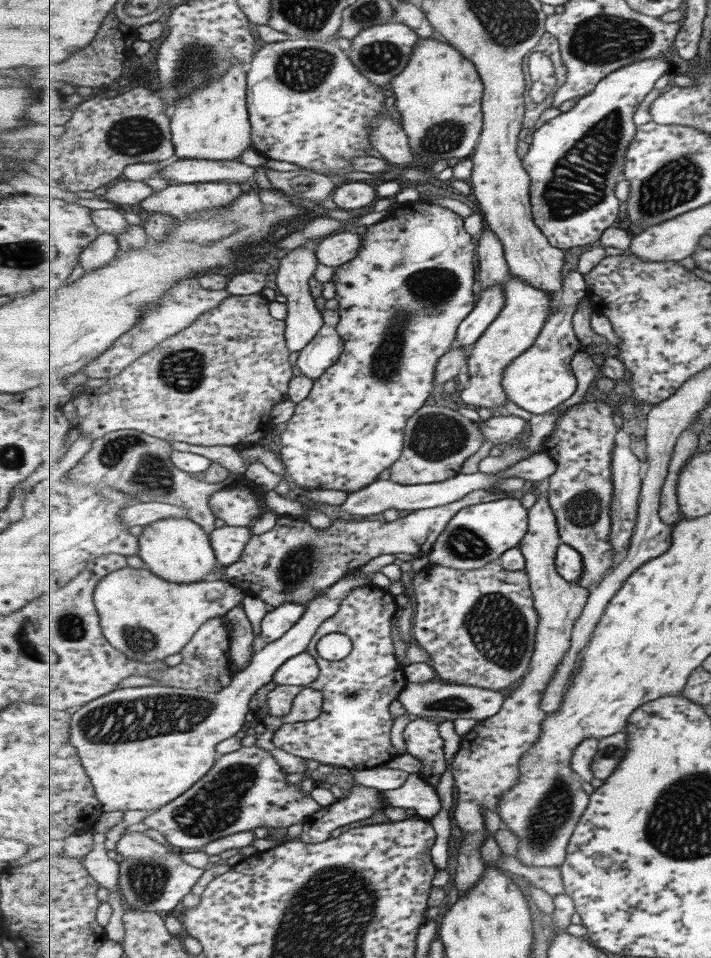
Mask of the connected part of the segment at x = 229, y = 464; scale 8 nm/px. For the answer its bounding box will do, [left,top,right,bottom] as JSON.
[171,442,249,474]

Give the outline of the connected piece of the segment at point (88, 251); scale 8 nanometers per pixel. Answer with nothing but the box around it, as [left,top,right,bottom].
[79,232,120,272]

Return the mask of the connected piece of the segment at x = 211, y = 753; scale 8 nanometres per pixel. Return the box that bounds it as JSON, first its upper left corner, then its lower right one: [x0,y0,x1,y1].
[70,569,371,812]

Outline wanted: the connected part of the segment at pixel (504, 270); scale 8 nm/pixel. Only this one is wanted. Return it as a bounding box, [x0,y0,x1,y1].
[478,223,511,289]

